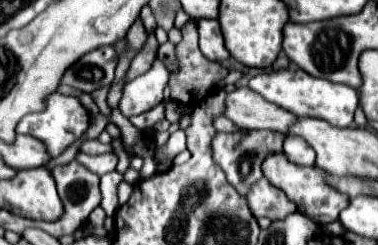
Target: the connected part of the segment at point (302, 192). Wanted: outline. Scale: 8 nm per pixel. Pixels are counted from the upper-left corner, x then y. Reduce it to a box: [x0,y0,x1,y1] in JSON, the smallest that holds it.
[262,152,350,226]

